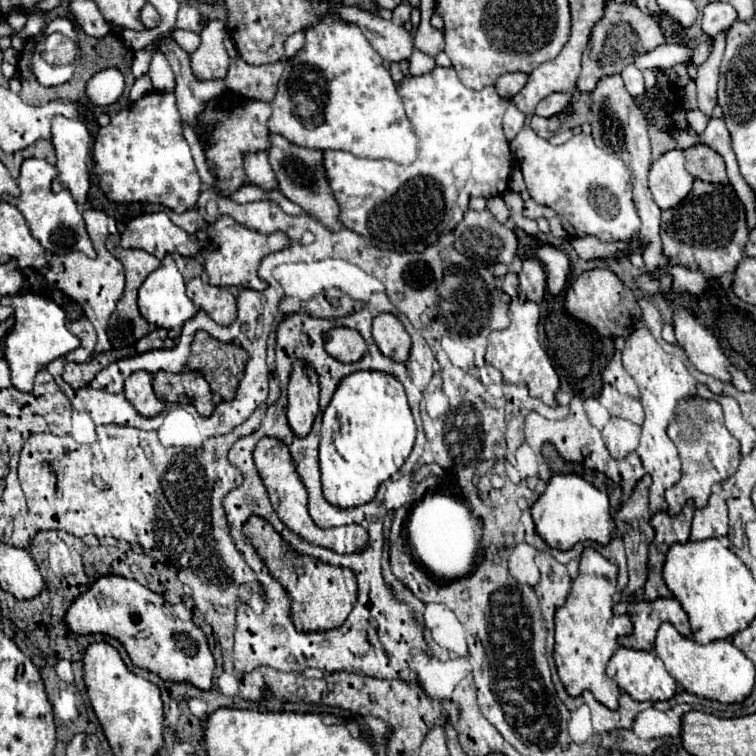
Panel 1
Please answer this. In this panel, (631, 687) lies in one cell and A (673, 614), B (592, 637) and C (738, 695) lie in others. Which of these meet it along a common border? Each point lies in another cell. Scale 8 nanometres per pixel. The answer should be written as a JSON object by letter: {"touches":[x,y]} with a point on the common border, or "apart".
{"A":{"touches":[642,649]},"B":{"touches":[606,671]},"C":{"touches":[666,668]}}

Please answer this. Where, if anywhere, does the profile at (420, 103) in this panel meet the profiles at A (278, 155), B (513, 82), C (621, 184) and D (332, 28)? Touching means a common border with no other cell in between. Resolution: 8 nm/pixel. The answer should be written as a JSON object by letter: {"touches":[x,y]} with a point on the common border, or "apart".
{"A":{"touches":[329,187]},"B":{"touches":[499,94]},"C":{"touches":[511,151]},"D":{"touches":[387,158]}}

